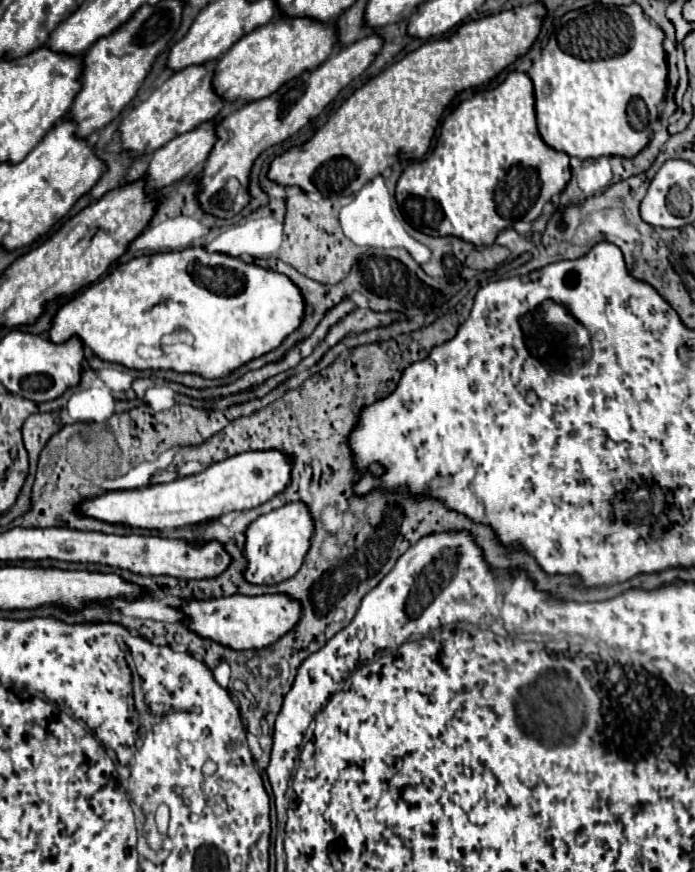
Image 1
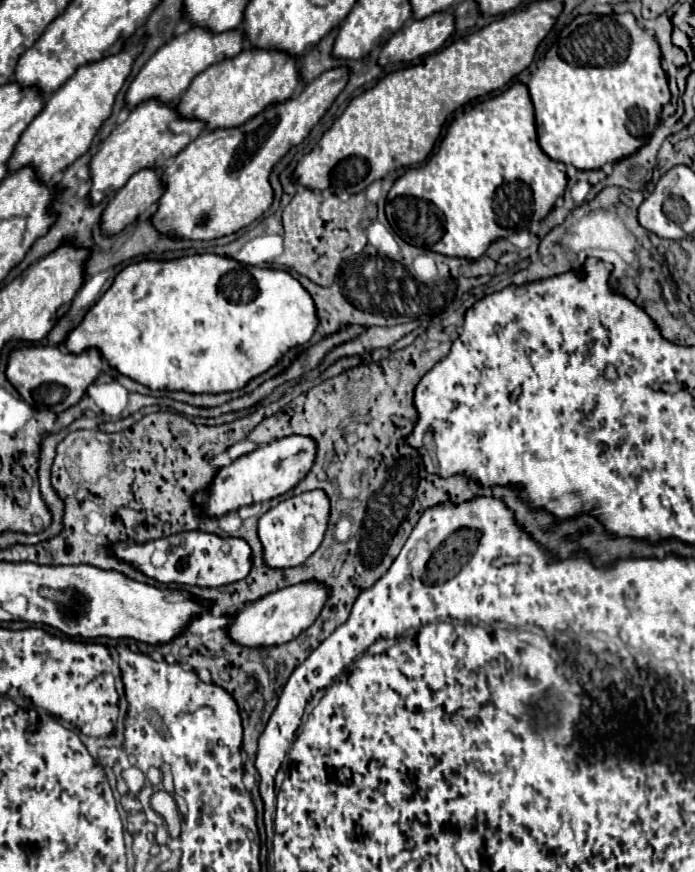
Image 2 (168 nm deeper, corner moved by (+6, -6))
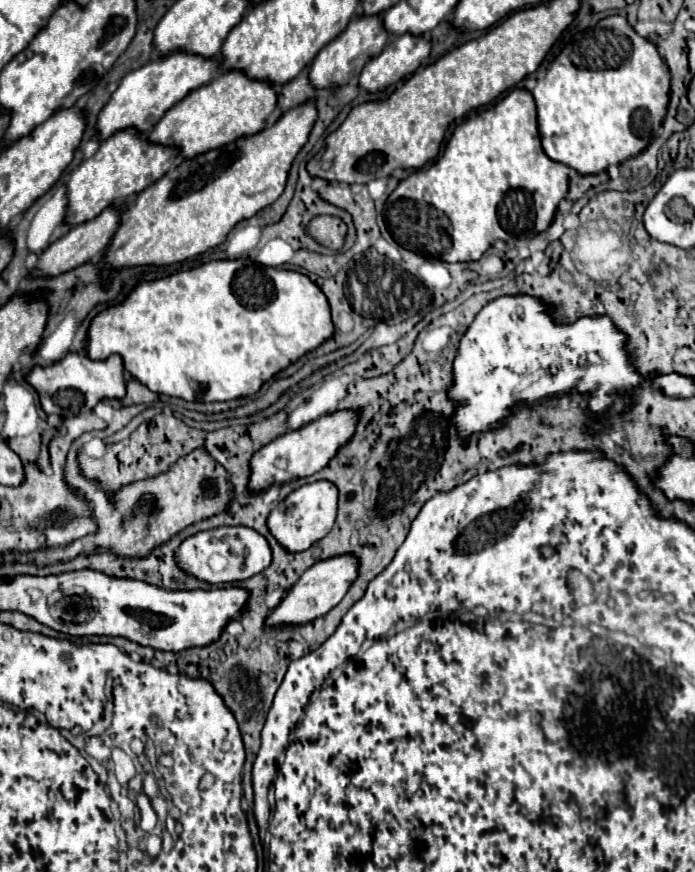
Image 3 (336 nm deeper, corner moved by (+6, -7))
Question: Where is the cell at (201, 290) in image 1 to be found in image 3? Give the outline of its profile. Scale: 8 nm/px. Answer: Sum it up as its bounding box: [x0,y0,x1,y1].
[86,260,334,402]

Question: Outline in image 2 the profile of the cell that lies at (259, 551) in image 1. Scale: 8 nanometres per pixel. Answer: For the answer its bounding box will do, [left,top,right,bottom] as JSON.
[258,491,330,569]

